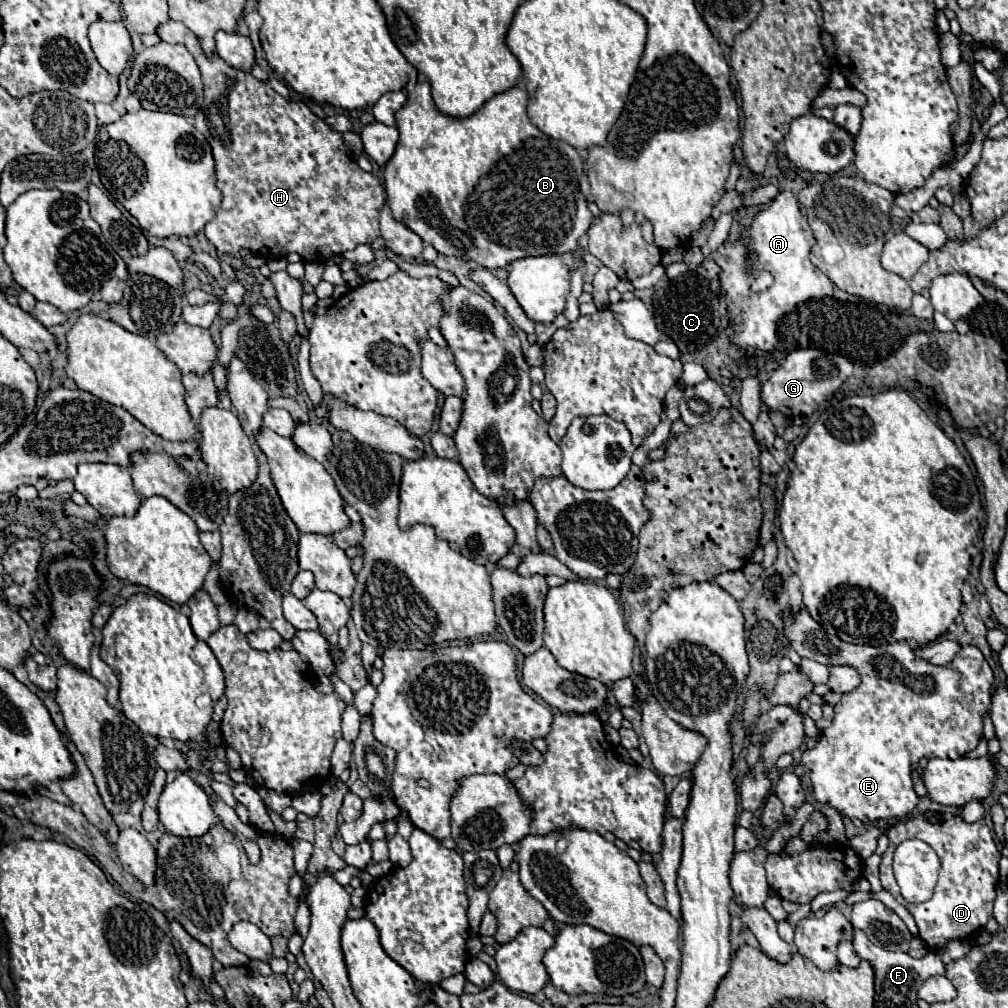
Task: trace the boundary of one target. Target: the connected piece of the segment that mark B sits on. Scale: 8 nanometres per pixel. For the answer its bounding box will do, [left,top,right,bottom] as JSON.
[383,82,591,270]

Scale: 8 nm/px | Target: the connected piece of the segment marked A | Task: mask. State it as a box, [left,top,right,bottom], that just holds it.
[711,192,833,354]

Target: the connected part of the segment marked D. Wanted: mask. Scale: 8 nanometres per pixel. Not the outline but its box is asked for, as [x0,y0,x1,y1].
[881,816,1001,952]

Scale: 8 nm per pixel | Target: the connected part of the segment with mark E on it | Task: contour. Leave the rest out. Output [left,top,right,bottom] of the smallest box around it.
[783,608,993,822]

